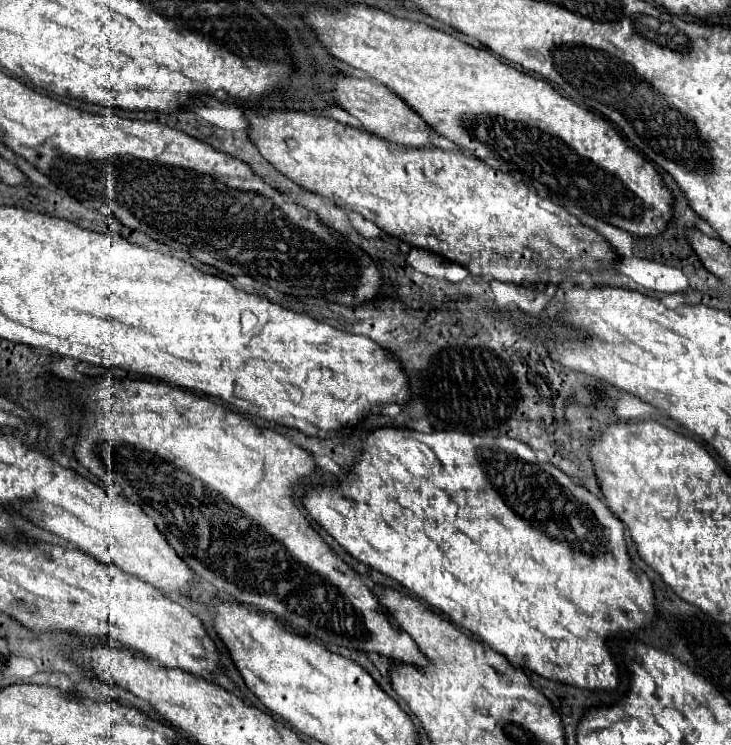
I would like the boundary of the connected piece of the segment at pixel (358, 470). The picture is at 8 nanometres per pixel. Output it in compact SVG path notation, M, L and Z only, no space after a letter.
M385 427L385 429L377 429L373 433L369 433L365 439L363 439L363 453L355 459L353 467L349 467L349 471L341 473L337 477L337 483L321 483L321 485L309 485L305 495L301 497L303 501L303 507L307 509L307 513L311 515L313 521L317 521L347 553L351 553L357 561L381 571L383 575L395 579L397 583L401 583L405 589L409 589L415 597L427 601L429 605L433 605L435 609L443 611L445 615L449 615L457 625L465 627L467 631L471 631L473 635L477 635L481 641L485 641L491 649L495 649L497 653L503 653L513 665L517 667L525 667L525 669L531 669L535 671L537 675L545 677L545 679L553 679L553 681L559 681L559 683L569 683L569 685L575 685L575 687L581 687L581 689L615 689L619 685L619 671L617 671L617 665L609 653L609 647L605 645L605 639L617 631L629 631L629 629L637 629L637 627L645 627L645 625L651 625L653 621L653 587L651 587L651 581L649 577L631 561L629 553L627 553L627 543L625 543L625 527L623 523L599 501L599 497L595 497L593 493L589 493L585 487L573 483L563 471L559 471L555 465L551 465L549 461L539 461L535 451L531 447L527 447L525 443L513 439L513 437L481 437L481 435L471 435L471 433L459 433L459 431L431 431L431 433L421 433L421 431L415 431L415 429L397 429L397 427Z

